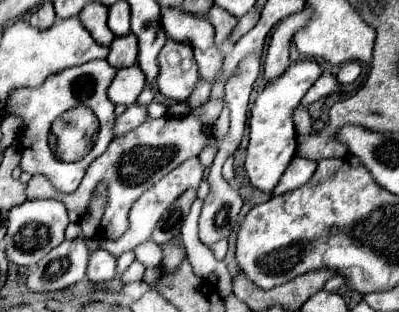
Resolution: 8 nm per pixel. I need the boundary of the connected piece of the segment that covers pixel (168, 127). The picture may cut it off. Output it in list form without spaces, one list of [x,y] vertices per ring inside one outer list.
[[[190,112],[184,118],[176,120],[166,120],[162,118],[148,118],[144,124],[134,128],[132,132],[118,136],[110,142],[106,152],[98,156],[86,170],[86,176],[82,178],[80,186],[70,192],[58,192],[50,182],[44,180],[42,174],[32,176],[28,182],[28,198],[54,198],[62,200],[68,214],[70,222],[80,222],[88,212],[88,206],[92,202],[92,194],[96,192],[96,186],[104,184],[106,186],[106,208],[104,216],[100,222],[100,232],[106,238],[118,238],[126,232],[128,228],[128,210],[136,198],[140,198],[142,192],[146,192],[150,186],[154,186],[162,176],[166,176],[174,166],[182,164],[182,160],[188,160],[192,156],[198,156],[206,144],[208,144],[208,134],[202,132],[202,120],[198,114]]]

